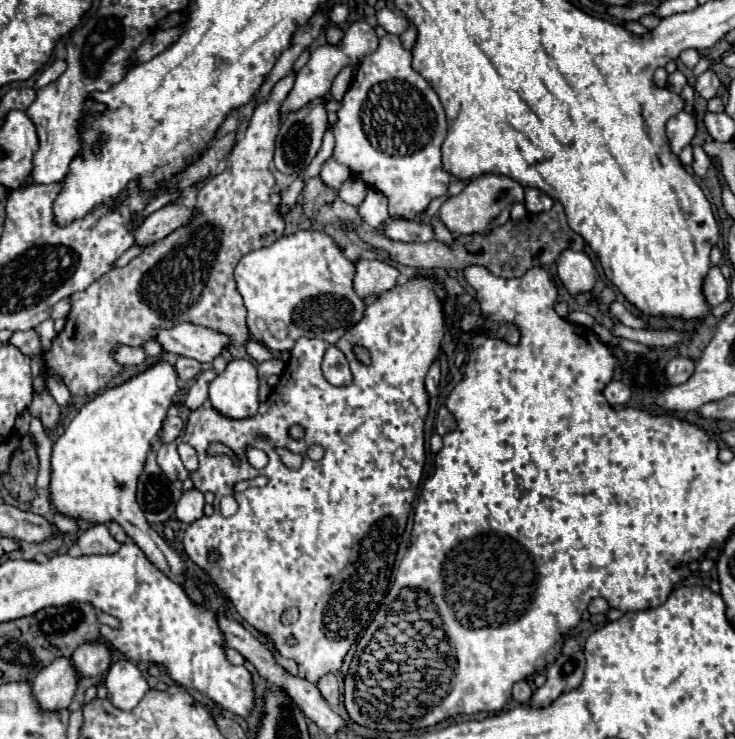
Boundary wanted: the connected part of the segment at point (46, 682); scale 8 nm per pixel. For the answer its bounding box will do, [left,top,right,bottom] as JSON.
[33,656,79,712]

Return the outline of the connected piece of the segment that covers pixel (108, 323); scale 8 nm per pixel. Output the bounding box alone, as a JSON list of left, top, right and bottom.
[43,74,293,396]

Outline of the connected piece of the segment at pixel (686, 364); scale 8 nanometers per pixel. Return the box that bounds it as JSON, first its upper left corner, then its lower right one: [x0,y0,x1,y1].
[665,356,695,384]

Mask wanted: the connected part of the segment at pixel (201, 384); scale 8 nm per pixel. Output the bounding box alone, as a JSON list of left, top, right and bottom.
[185,370,215,410]

